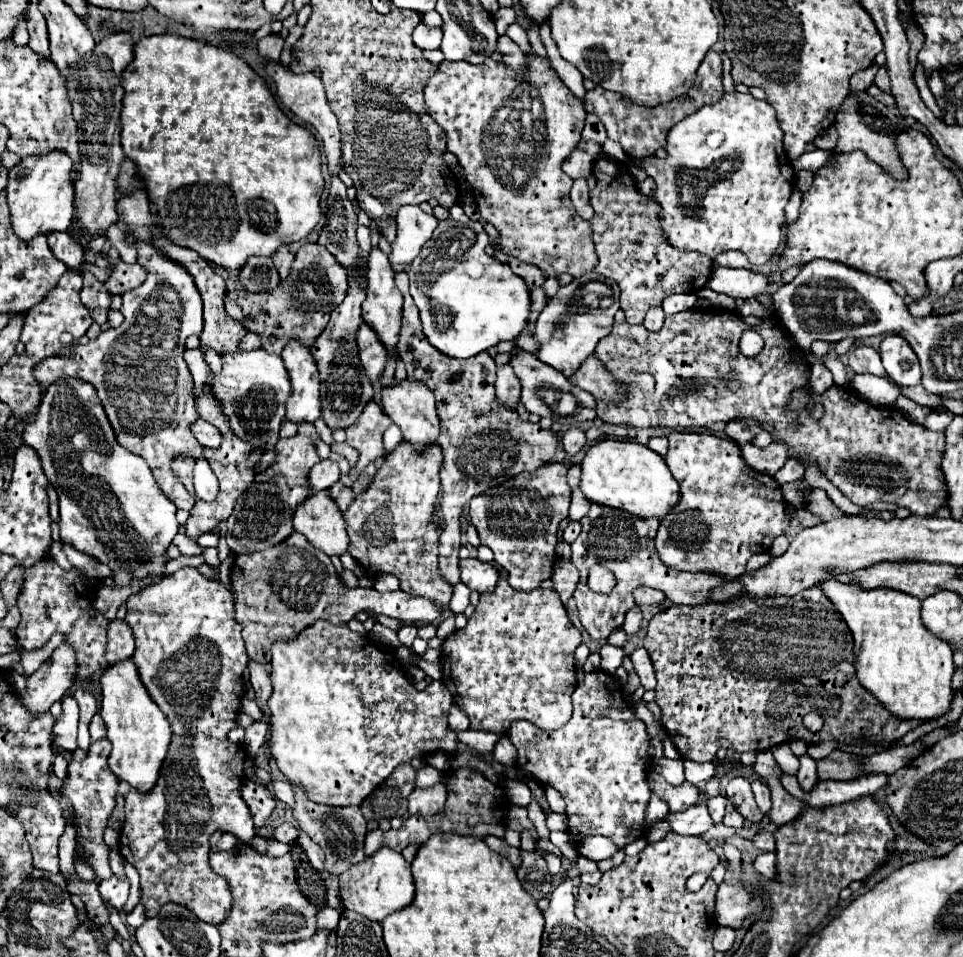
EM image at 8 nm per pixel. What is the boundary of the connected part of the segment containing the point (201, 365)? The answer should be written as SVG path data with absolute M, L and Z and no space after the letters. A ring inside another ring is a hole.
M200 348L186 349L183 356L193 377L194 396L196 396L196 392L200 392L198 388L204 382L208 382L210 368L204 359L204 354L200 352Z

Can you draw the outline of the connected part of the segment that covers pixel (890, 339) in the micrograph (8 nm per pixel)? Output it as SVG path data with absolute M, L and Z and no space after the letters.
M886 334L880 344L880 356L886 368L886 374L894 382L902 386L916 386L920 382L918 358L902 336Z

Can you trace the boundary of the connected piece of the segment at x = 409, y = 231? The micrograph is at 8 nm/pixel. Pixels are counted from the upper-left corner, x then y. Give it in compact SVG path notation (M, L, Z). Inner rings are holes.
M402 206L396 216L398 234L392 244L390 262L396 266L408 266L418 256L426 240L432 238L438 220L432 214L422 212L420 206Z

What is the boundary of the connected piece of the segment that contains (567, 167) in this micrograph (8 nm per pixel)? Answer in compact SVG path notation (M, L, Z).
M574 150L570 154L570 158L566 158L562 170L572 178L590 178L592 176L592 164L594 164L594 158L582 150Z

